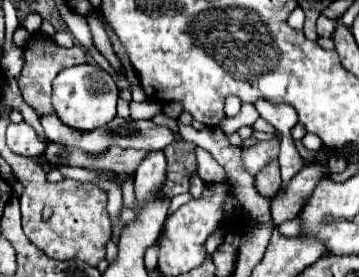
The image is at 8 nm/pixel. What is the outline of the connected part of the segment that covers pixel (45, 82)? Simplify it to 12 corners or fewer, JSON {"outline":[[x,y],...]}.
{"outline":[[32,33],[18,77],[24,101],[54,113],[52,81],[86,63],[82,47],[58,47]]}

